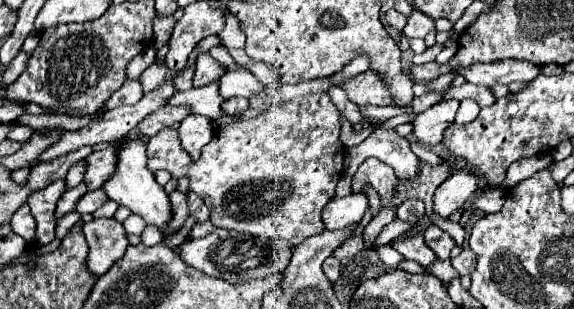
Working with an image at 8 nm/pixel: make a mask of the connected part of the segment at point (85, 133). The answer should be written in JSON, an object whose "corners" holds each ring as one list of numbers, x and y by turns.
{"corners":[[165,82,161,88,157,88,157,90,149,92,149,94,145,94,145,96,143,96,137,104,133,104,133,106,121,106,121,108,109,110,109,112,105,112,103,116,91,120,91,122,89,122,85,128,81,128,81,130,75,130,75,132,65,130,65,132,61,134,61,138,59,138,55,144,51,144,43,154,39,154,37,164,55,160,57,156,65,156,65,154,75,152,75,150,79,150,79,148,83,148,83,146,95,146,95,144,99,144,99,142,117,142,117,140,121,140,121,136,131,134,131,132,137,128,137,124,139,124,147,114,151,114,151,112,155,112,157,108,161,108,161,106,165,104,165,100,169,100,169,98,173,96,173,92,175,92,173,82]]}

